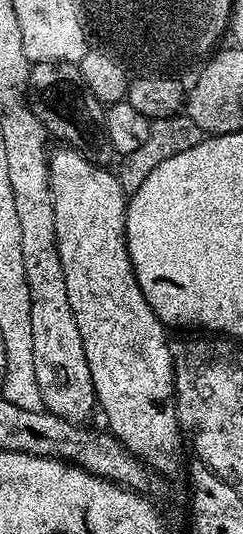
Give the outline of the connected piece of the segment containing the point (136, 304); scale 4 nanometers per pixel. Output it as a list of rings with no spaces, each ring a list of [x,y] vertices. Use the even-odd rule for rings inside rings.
[[[58,146],[50,152],[50,189],[56,206],[56,238],[60,266],[64,266],[64,283],[68,286],[68,303],[72,306],[84,354],[88,358],[94,399],[100,412],[106,415],[105,427],[128,451],[142,457],[154,471],[173,478],[182,464],[183,435],[178,423],[178,410],[174,406],[174,359],[170,353],[171,341],[166,340],[167,329],[152,306],[148,306],[128,254],[128,194],[109,167],[93,164],[75,148],[65,146]]]

